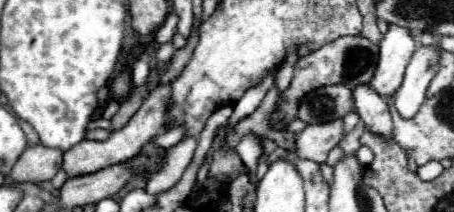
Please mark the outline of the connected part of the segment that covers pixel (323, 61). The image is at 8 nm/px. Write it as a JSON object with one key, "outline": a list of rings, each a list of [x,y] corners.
{"outline":[[[341,36],[333,42],[323,44],[317,50],[309,50],[309,54],[301,56],[295,62],[295,76],[293,76],[289,88],[279,94],[275,110],[269,116],[269,124],[275,130],[287,130],[287,124],[297,118],[297,110],[299,110],[301,100],[311,90],[317,90],[323,86],[337,86],[337,84],[345,84],[347,88],[353,90],[359,84],[367,84],[375,72],[377,54],[379,54],[379,46],[369,42],[363,36]]]}

